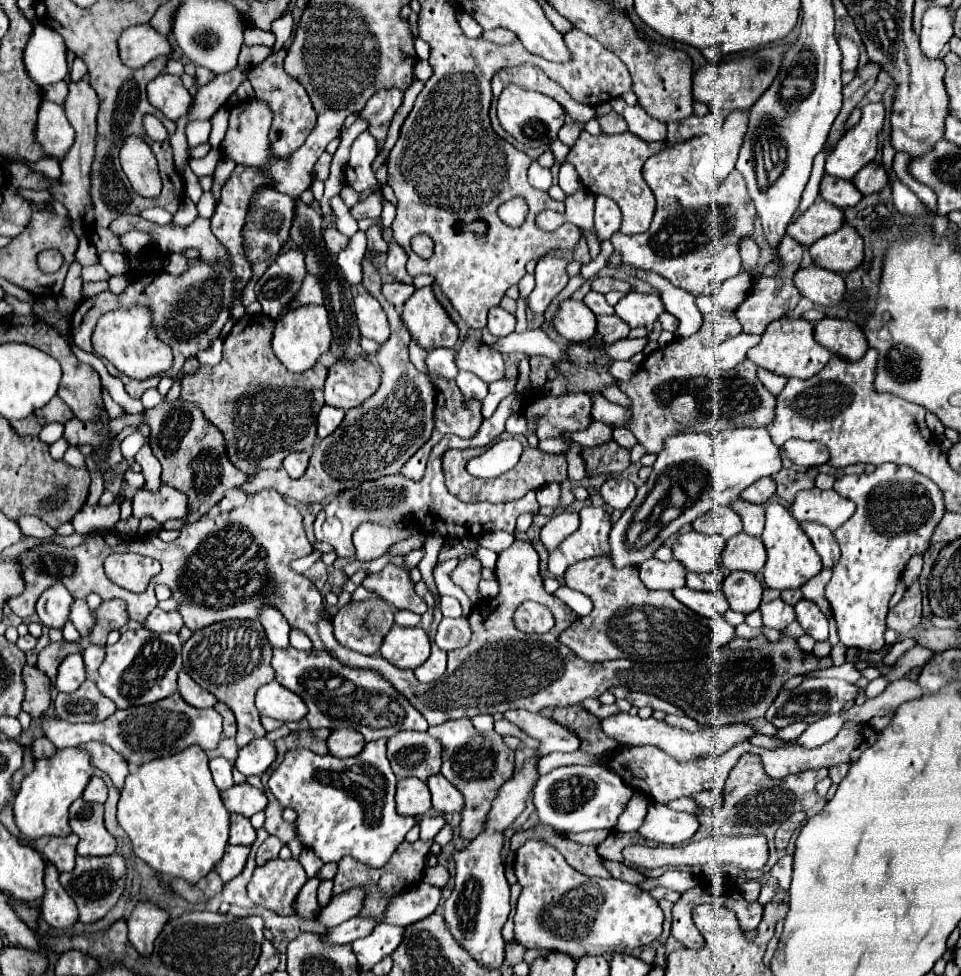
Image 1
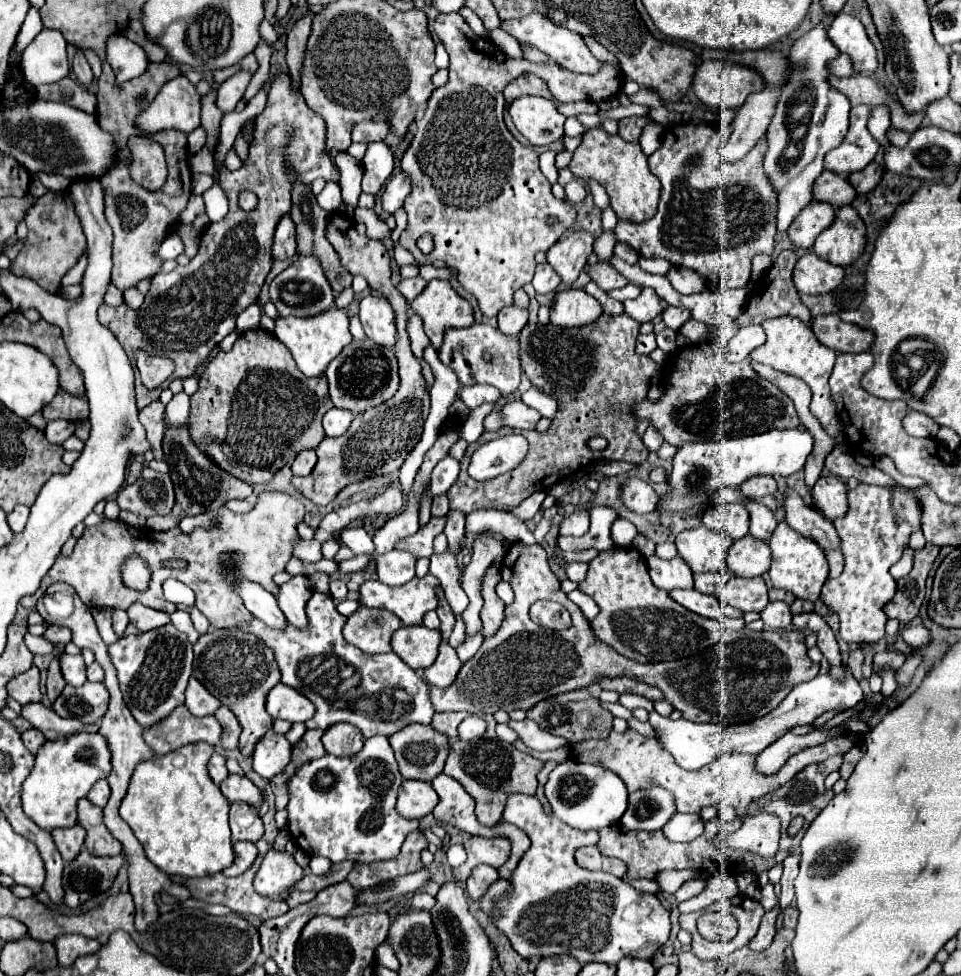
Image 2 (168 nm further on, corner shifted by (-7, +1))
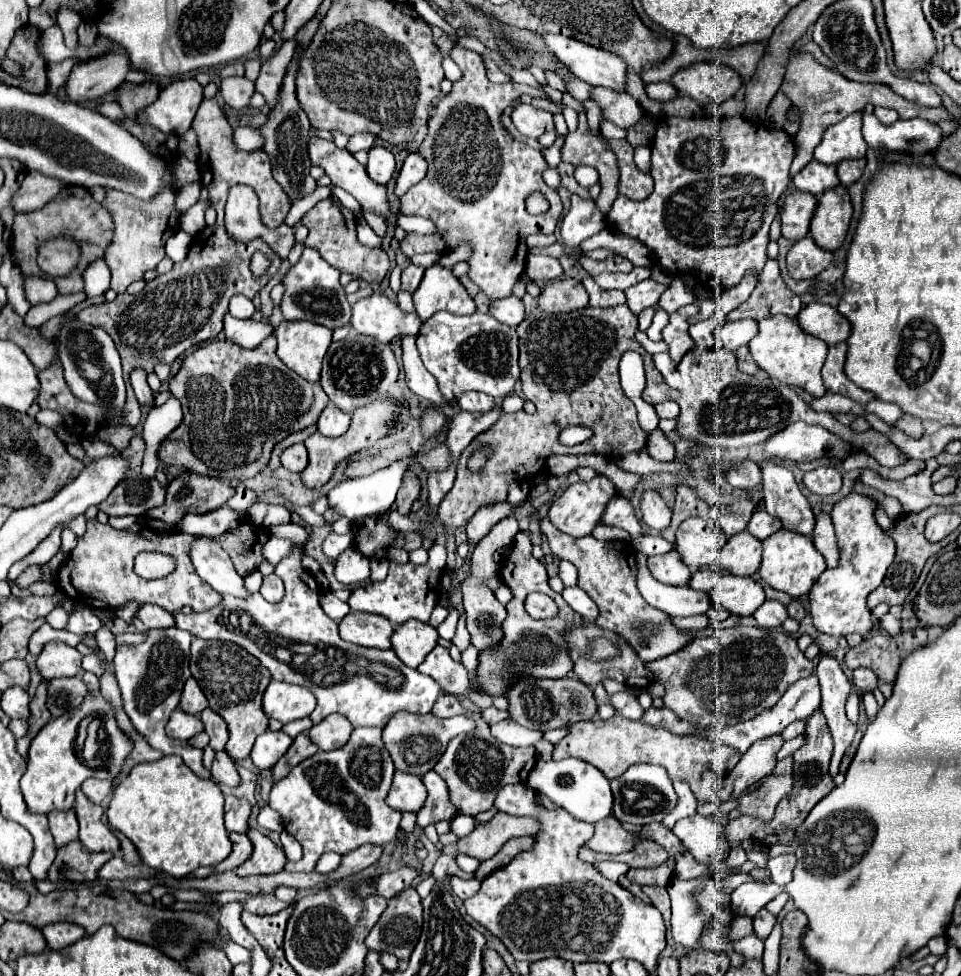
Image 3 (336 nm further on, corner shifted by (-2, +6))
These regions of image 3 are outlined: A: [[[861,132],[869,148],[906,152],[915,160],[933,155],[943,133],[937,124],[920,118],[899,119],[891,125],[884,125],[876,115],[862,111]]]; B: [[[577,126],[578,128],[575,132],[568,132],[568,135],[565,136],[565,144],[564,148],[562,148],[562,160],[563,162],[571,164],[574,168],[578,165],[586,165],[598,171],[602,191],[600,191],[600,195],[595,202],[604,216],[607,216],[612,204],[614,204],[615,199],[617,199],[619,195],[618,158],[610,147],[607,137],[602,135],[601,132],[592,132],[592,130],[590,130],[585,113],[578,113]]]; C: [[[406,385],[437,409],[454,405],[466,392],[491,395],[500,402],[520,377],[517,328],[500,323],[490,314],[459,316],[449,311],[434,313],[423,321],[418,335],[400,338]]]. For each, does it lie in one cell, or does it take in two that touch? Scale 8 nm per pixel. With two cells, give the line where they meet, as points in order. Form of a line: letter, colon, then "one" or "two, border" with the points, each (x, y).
A: one
B: one
C: two, border (415, 336), (414, 342), (419, 359), (434, 380), (443, 398), (444, 405)

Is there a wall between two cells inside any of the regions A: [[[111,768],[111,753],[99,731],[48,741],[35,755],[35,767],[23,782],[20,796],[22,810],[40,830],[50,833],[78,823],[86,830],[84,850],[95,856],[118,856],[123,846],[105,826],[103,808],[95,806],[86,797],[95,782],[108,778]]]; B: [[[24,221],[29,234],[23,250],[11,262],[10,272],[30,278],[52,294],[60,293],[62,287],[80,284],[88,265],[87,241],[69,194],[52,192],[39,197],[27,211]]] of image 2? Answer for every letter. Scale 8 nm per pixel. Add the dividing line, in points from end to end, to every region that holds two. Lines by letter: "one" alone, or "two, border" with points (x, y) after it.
A: two, border (85, 797), (81, 797), (76, 803), (77, 822)
B: two, border (86, 250), (62, 276), (60, 282), (62, 286)

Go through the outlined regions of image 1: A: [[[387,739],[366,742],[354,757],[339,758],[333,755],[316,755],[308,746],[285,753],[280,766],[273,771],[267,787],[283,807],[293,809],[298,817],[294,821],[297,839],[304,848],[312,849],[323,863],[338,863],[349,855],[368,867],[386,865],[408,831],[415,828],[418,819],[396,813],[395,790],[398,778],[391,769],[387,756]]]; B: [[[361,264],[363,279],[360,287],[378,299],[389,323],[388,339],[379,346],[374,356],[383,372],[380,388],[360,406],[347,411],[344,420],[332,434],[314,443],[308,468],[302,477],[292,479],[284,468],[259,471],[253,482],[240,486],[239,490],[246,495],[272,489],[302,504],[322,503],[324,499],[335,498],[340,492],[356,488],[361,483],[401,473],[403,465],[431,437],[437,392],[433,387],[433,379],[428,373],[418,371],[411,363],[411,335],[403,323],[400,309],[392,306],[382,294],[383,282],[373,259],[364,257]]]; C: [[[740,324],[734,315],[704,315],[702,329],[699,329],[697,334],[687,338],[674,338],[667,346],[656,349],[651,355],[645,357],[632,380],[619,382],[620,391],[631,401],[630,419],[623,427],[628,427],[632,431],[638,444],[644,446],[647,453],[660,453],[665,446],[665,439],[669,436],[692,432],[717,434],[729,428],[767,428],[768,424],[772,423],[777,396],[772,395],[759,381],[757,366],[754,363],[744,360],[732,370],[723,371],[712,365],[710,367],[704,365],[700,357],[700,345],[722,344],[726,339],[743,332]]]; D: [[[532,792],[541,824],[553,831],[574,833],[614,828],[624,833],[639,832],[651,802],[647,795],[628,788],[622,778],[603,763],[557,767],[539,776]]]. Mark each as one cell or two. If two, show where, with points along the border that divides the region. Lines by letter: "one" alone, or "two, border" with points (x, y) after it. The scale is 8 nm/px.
A: one
B: one
C: one
D: two, border (634, 791), (617, 818), (615, 827)

